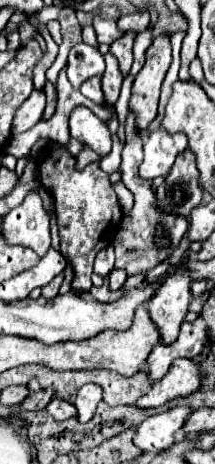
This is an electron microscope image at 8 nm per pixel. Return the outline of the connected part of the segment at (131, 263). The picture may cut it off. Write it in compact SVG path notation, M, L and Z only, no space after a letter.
M127 115L125 123L125 133L127 133L127 143L123 147L123 163L121 163L121 173L123 173L123 183L133 191L135 195L135 205L127 215L127 227L121 229L115 237L115 267L125 269L127 275L137 275L137 273L147 273L159 263L163 263L173 249L181 243L189 223L185 217L179 215L165 215L157 211L155 207L155 191L151 187L151 181L139 179L139 143L143 143L137 127L135 127L135 115Z

